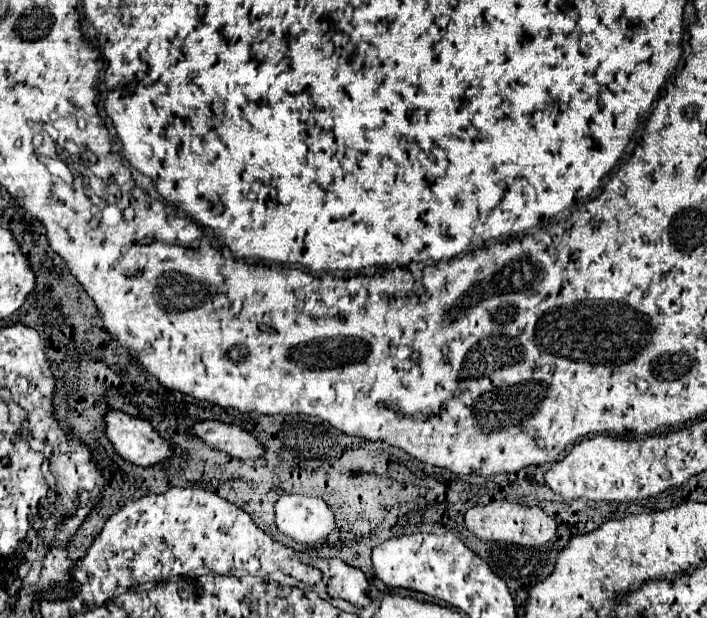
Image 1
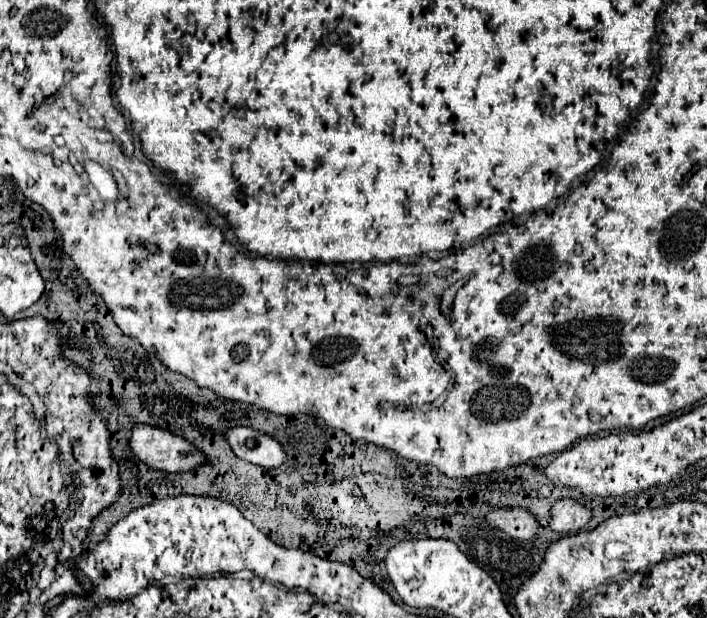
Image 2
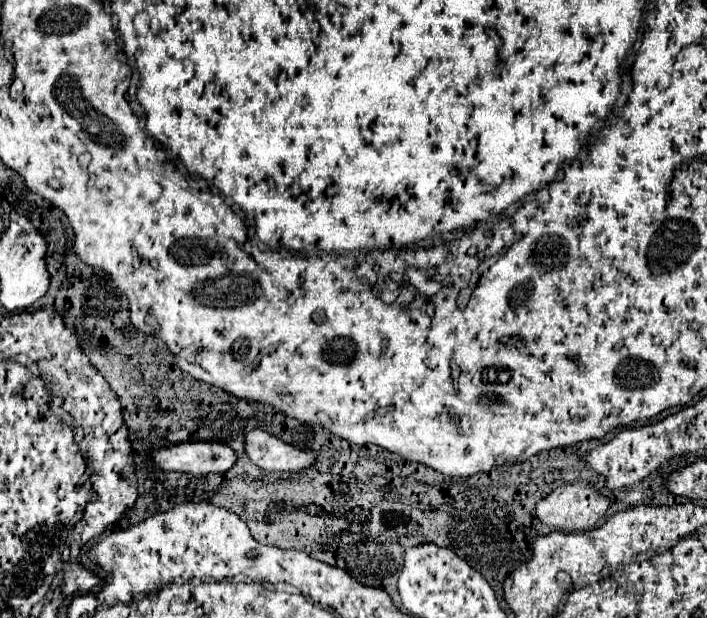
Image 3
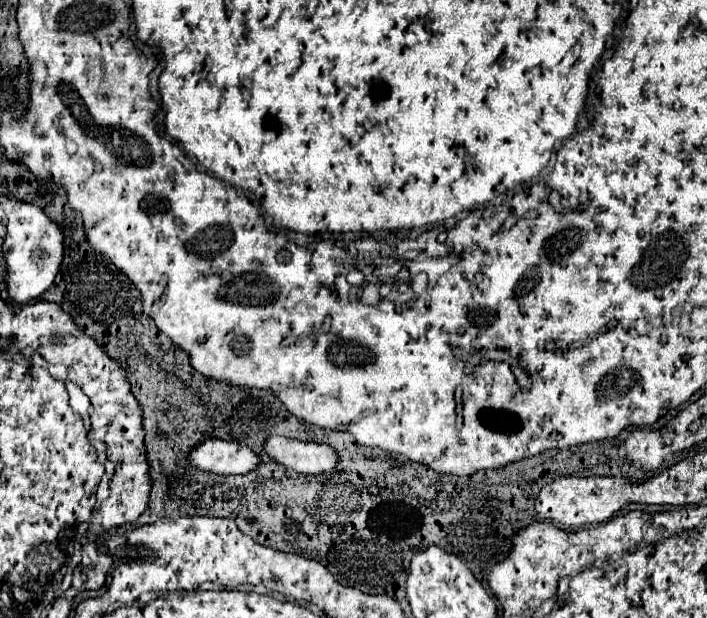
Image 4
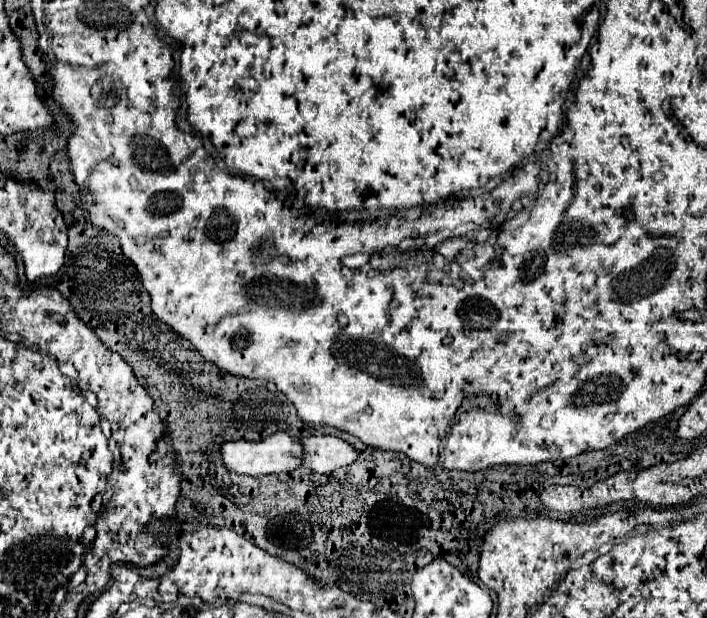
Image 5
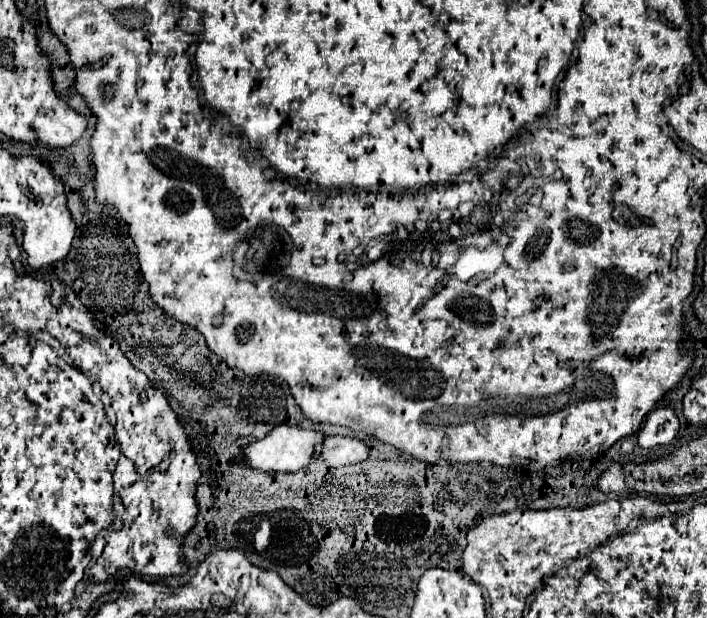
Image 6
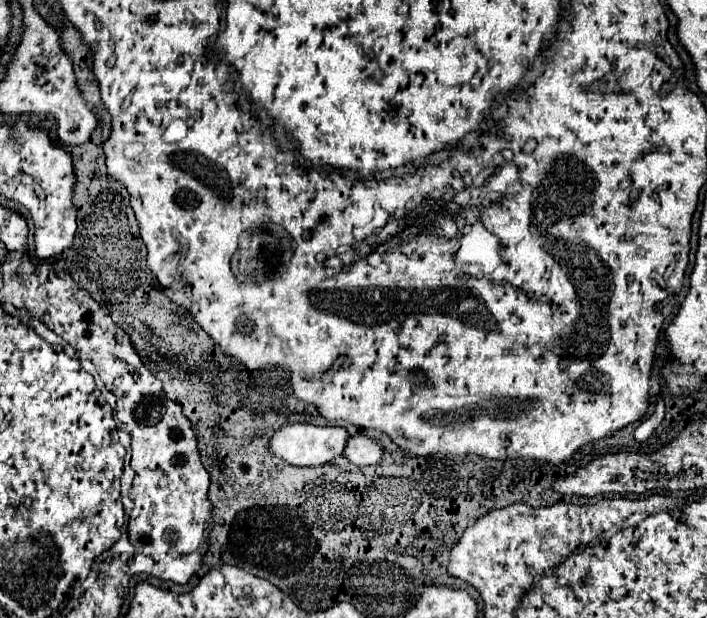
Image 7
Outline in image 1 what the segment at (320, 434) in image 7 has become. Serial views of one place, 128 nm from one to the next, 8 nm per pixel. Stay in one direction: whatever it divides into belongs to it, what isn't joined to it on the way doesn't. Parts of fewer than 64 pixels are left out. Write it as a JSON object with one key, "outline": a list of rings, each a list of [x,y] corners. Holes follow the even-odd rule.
{"outline":[[[112,410],[106,414],[106,432],[116,452],[138,466],[156,466],[172,458],[172,446],[164,440],[148,420]]]}

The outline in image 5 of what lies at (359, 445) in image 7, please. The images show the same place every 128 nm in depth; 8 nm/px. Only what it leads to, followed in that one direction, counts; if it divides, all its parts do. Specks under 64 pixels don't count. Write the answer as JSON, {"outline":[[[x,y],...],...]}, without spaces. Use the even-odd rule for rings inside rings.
{"outline":[[[306,436],[304,444],[304,466],[314,472],[328,474],[340,466],[348,466],[358,458],[354,446],[336,436]]]}

